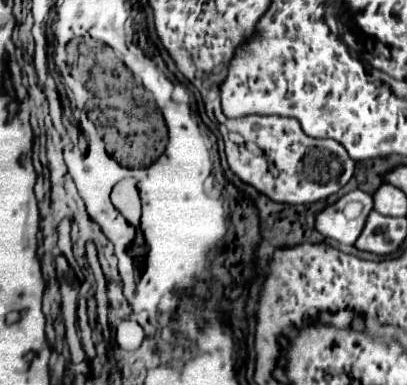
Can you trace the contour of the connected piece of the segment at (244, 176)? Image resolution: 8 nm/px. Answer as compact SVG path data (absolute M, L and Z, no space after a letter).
M248 115L236 119L236 127L218 127L226 139L232 133L236 135L236 131L242 131L244 141L224 141L228 165L244 183L252 185L258 193L270 197L276 203L298 205L326 199L328 195L338 193L354 173L354 161L338 141L328 137L308 137L294 119L276 115Z

